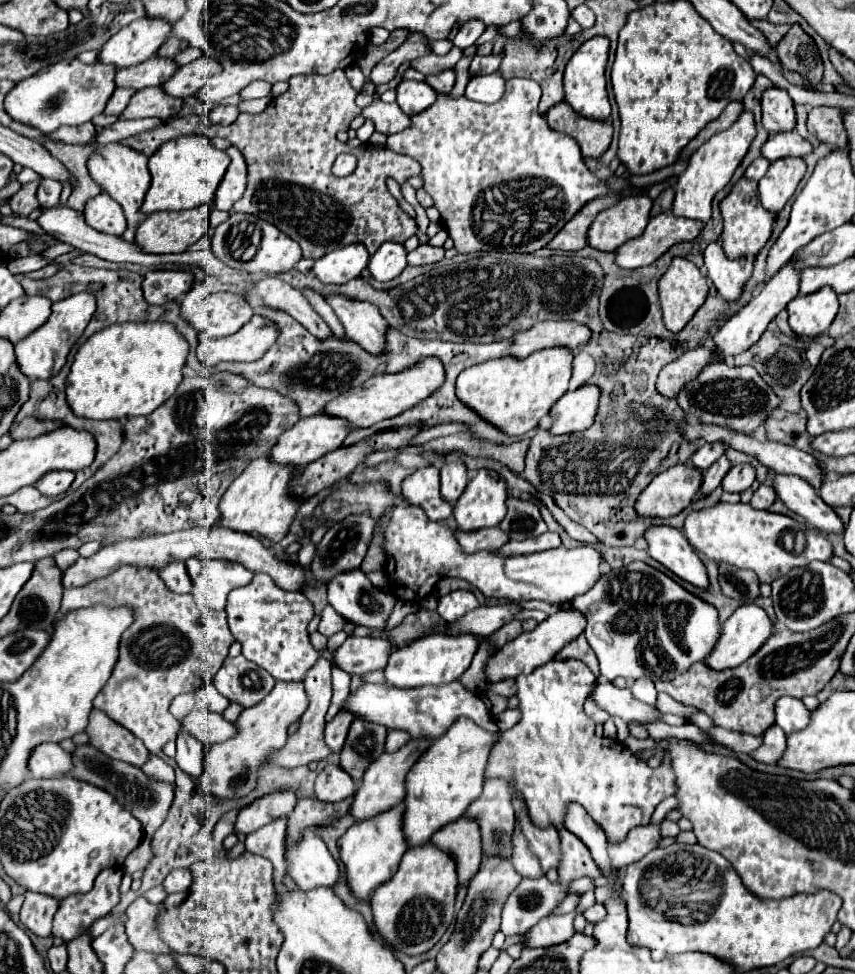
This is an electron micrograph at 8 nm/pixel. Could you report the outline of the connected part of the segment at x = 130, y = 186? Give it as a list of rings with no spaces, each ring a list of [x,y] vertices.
[[[107,144],[107,146],[99,146],[97,152],[91,156],[91,160],[87,162],[89,174],[91,178],[115,200],[121,204],[125,218],[127,218],[127,230],[123,232],[125,240],[133,240],[135,238],[135,230],[139,228],[139,224],[147,218],[145,214],[141,214],[141,204],[145,198],[145,192],[149,190],[151,184],[151,176],[147,170],[147,156],[133,152],[131,148],[125,148],[121,144]]]

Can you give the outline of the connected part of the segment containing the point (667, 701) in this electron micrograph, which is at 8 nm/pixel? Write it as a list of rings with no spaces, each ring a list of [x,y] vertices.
[[[659,692],[659,696],[657,696],[657,704],[655,704],[655,706],[656,708],[659,708],[661,712],[679,714],[679,716],[687,716],[687,714],[695,714],[695,712],[699,712],[699,710],[693,708],[693,706],[685,706],[685,704],[673,700],[673,698],[671,698],[669,694],[665,694],[665,692]]]

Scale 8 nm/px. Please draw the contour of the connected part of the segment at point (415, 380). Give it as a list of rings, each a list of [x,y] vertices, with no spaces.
[[[425,358],[421,360],[421,364],[415,364],[413,368],[399,372],[399,374],[379,374],[369,378],[365,384],[351,388],[343,394],[339,394],[337,398],[333,398],[323,412],[335,418],[343,418],[349,422],[351,428],[369,428],[381,420],[393,418],[401,412],[405,412],[407,408],[415,406],[417,402],[425,400],[431,392],[435,392],[441,384],[443,384],[445,376],[443,376],[443,368],[439,360],[433,358]]]

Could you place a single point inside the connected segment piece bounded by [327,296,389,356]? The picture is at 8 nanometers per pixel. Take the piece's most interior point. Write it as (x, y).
(363, 324)

